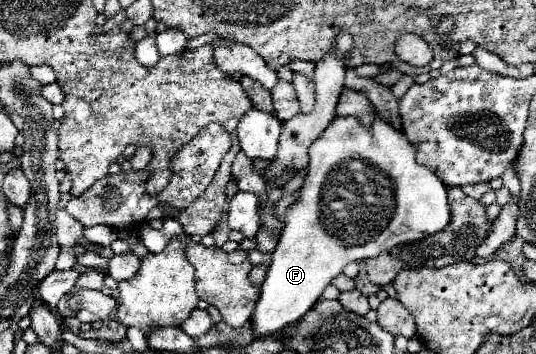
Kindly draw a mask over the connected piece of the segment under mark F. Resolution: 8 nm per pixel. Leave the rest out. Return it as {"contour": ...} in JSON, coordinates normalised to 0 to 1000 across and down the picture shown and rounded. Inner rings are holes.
{"contour":[[[703,311],[696,328],[692,356],[677,356],[670,333],[659,328],[625,328],[606,373],[576,412],[573,497],[558,531],[558,559],[535,588],[532,644],[506,718],[506,751],[472,881],[476,955],[509,944],[528,921],[554,910],[651,740],[707,723],[733,695],[785,678],[838,633],[834,531],[826,514],[819,514],[808,480],[778,463],[778,418],[748,367],[718,345]]]}

